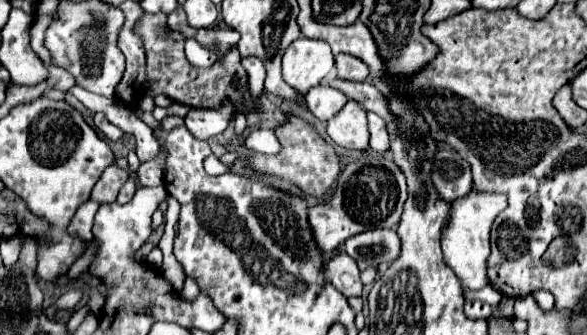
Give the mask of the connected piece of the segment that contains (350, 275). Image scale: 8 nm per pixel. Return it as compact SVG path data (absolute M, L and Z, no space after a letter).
M339 253L325 263L325 277L345 297L361 297L363 283L359 279L359 267L347 253Z

